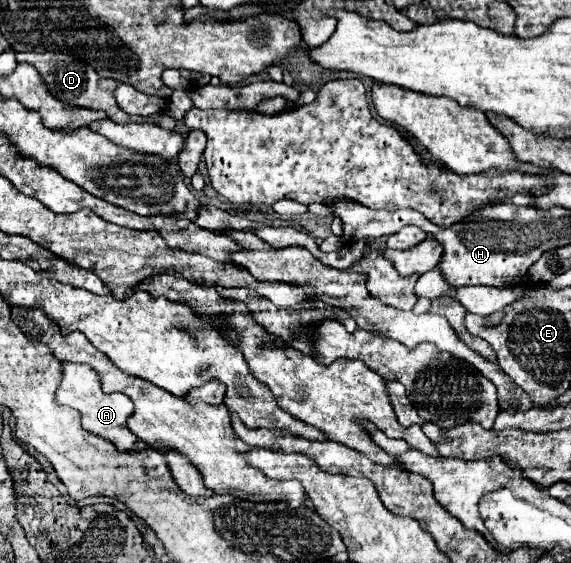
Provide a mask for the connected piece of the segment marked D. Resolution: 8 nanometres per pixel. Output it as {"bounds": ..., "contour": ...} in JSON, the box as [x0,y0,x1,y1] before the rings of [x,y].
{"bounds":[17,52,143,122],"contour":[[[19,52],[17,62],[27,62],[31,66],[35,66],[39,70],[39,74],[43,76],[43,80],[47,82],[51,94],[55,98],[59,98],[61,102],[67,102],[71,106],[85,106],[91,110],[103,110],[107,114],[107,118],[111,118],[113,122],[139,122],[139,120],[143,120],[139,116],[129,116],[127,112],[123,112],[117,106],[115,96],[113,96],[117,82],[97,76],[97,72],[93,72],[93,66],[83,62],[83,60],[77,60],[77,58],[73,58],[69,54],[61,54],[61,52],[43,52],[43,54]]]}

